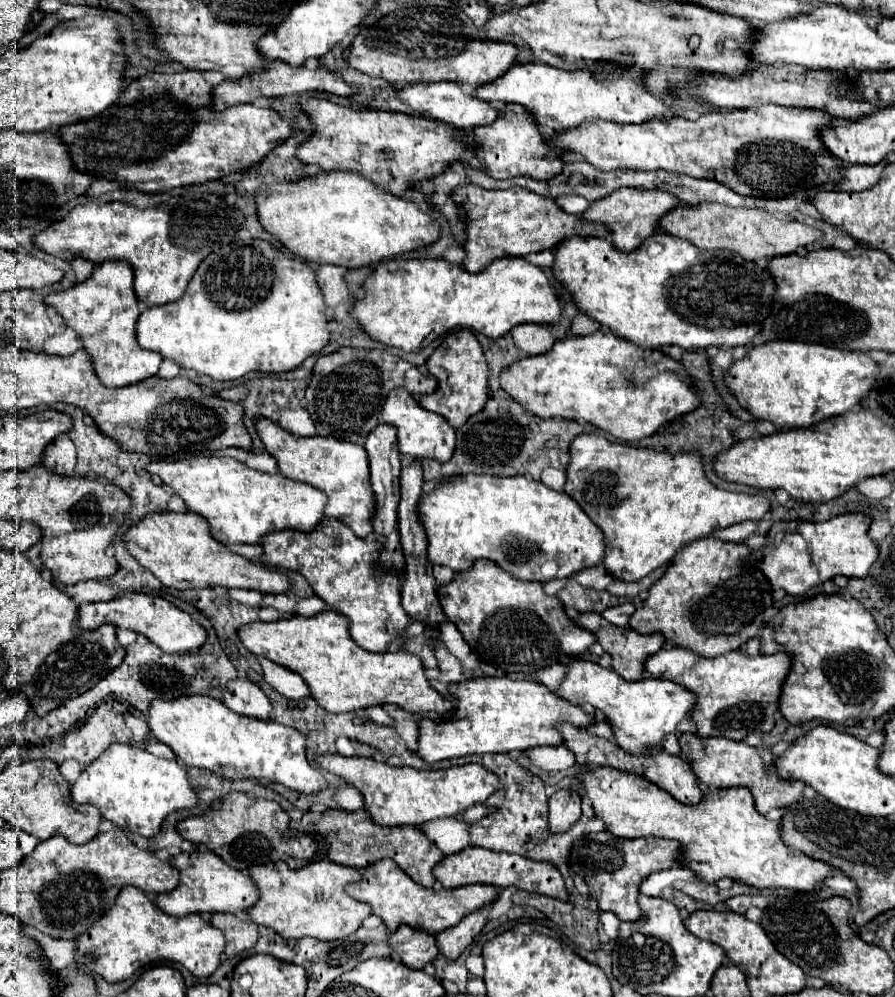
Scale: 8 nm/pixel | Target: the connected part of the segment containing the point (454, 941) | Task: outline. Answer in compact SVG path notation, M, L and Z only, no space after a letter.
M484 905L482 909L476 909L474 913L466 915L458 925L444 929L438 933L438 949L448 959L458 959L462 951L476 939L476 935L484 929L492 905Z

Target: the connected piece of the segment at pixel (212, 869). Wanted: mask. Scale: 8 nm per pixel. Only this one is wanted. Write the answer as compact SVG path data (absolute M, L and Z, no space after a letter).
M196 849L192 853L180 853L170 859L170 863L180 871L180 883L170 893L156 895L156 905L174 917L184 917L190 913L236 913L246 911L258 901L258 889L242 871L230 869L216 853L208 849Z

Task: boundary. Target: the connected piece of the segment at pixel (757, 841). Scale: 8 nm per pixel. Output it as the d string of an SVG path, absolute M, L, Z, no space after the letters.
M594 767L594 769L584 769L582 773L576 775L578 783L584 787L584 797L590 799L594 817L604 821L606 831L612 833L614 837L662 837L662 839L674 839L682 845L682 867L690 869L698 879L706 883L716 883L722 877L730 877L736 881L742 881L746 885L764 889L764 887L784 887L784 889L794 889L794 891L812 891L816 885L824 881L824 877L836 873L830 865L816 861L796 849L790 849L782 843L780 839L780 825L776 821L768 821L764 815L760 815L754 809L752 803L752 793L746 787L730 787L730 789L720 789L718 793L708 793L698 805L682 805L662 789L658 789L654 783L632 775L632 773L622 773L618 769L610 767Z

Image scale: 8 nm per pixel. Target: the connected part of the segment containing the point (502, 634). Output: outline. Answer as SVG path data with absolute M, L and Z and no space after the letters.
M474 561L474 565L466 569L466 573L454 573L454 579L450 583L438 585L436 589L446 619L456 625L456 629L470 645L472 653L482 663L496 667L500 673L530 673L550 667L552 663L566 663L568 659L582 655L592 643L596 643L596 637L592 633L572 623L572 619L564 613L558 597L544 593L542 583L518 581L490 561Z

